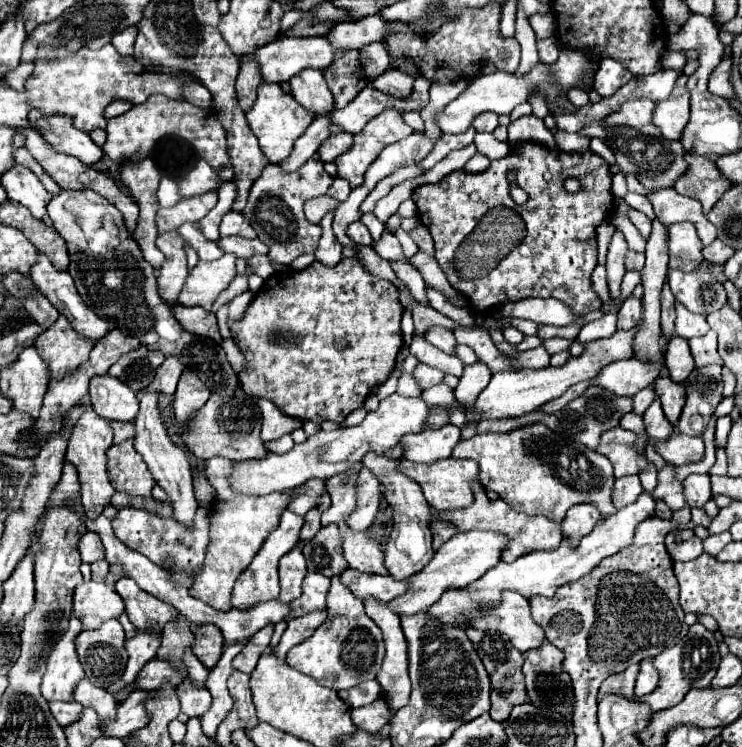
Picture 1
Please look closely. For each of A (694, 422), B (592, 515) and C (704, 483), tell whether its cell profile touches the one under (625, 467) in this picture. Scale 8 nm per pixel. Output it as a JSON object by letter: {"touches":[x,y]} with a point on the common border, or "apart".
{"A":"apart","B":"apart","C":"apart"}

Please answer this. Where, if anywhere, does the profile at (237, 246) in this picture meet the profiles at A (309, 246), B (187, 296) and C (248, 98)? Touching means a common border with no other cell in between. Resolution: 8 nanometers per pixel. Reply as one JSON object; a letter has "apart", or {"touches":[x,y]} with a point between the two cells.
{"A":{"touches":[264,243]},"B":{"touches":[231,253]},"C":"apart"}

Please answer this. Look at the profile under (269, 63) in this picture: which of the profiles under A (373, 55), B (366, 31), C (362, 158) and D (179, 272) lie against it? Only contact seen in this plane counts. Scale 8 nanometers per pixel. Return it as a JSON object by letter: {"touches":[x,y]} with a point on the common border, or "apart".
{"A":{"touches":[331,61]},"B":{"touches":[332,44]},"C":"apart","D":"apart"}

